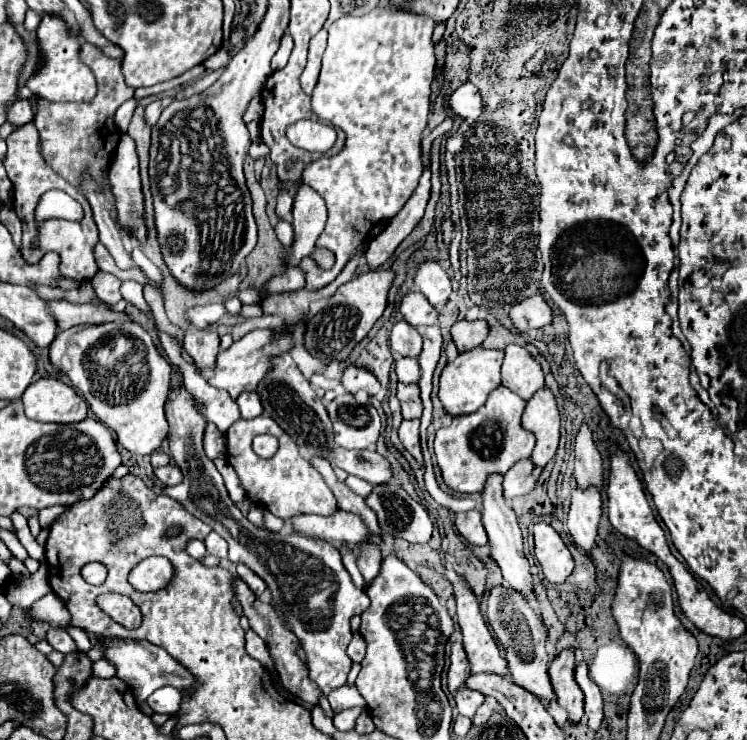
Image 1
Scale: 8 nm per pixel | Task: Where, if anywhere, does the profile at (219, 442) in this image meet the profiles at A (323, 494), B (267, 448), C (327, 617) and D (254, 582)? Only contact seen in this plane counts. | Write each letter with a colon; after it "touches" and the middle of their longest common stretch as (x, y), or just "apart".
A: touches (226, 443)
B: apart
C: touches (202, 443)
D: apart

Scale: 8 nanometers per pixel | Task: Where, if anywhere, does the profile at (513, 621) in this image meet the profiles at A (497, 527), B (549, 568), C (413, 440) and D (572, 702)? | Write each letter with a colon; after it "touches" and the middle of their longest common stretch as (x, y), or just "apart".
A: touches (517, 592)
B: apart
C: apart
D: touches (551, 683)

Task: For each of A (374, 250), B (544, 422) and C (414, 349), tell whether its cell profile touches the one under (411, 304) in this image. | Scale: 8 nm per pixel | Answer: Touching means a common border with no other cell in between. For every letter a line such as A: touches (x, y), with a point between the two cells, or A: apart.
A: apart
B: apart
C: touches (407, 323)

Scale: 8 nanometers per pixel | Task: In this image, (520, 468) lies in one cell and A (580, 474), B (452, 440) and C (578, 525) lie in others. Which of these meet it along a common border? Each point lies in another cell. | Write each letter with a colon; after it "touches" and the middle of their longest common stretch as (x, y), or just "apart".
A: apart
B: touches (515, 462)
C: apart

